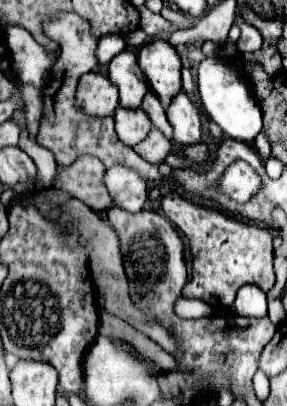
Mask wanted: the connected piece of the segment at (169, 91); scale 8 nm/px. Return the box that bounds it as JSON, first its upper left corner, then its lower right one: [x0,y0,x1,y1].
[138,40,182,106]

